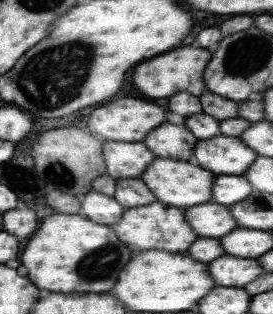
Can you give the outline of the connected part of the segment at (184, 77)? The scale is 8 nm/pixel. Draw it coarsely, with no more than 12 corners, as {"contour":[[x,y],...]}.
{"contour":[[183,46],[139,64],[133,84],[149,98],[204,94],[205,48]]}

